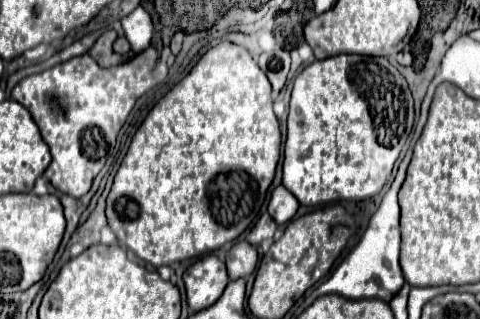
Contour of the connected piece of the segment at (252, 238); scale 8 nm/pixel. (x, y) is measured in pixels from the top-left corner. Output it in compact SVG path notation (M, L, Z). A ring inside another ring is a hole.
M264 213L264 215L258 219L258 223L252 227L252 231L248 233L246 239L248 239L248 243L252 243L254 247L258 247L262 241L272 239L274 233L276 233L276 223L274 223L274 219L272 219L268 213Z

